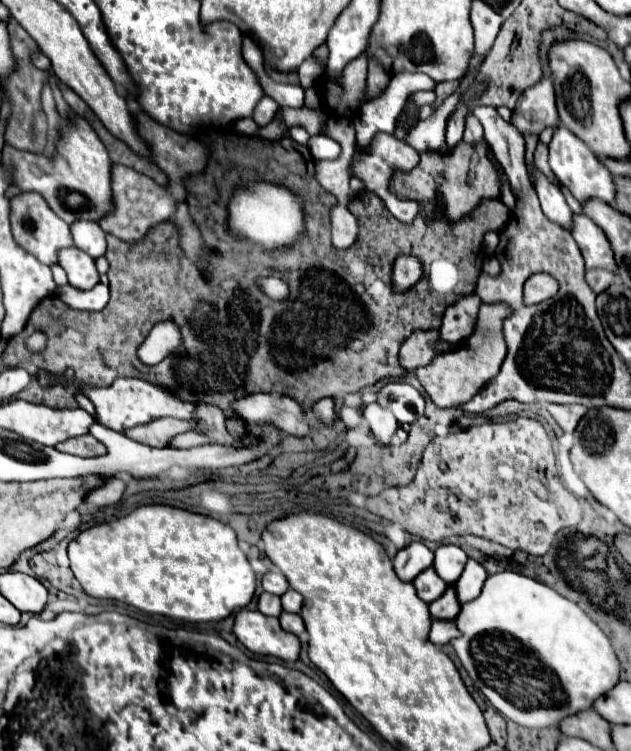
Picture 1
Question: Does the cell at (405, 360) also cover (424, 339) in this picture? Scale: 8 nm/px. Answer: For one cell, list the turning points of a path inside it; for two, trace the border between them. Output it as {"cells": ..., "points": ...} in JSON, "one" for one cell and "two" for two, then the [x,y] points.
{"cells":"one","points":[[412,349]]}

